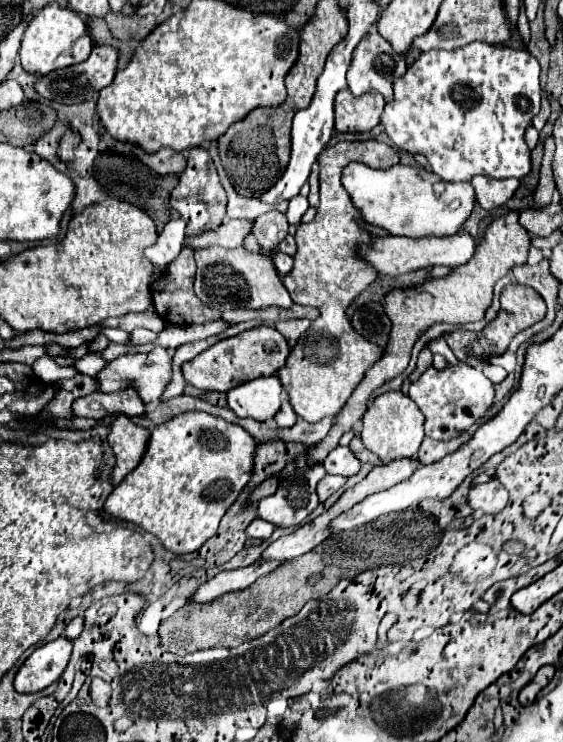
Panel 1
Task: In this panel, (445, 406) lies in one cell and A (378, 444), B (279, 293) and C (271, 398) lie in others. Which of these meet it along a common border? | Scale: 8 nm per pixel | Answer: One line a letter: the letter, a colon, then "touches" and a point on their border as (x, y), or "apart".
A: touches (419, 410)
B: apart
C: apart

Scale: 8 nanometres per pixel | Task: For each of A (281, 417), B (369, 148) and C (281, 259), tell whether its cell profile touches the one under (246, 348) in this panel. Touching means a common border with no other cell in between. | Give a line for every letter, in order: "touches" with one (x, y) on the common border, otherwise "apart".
A: apart
B: touches (285, 361)
C: apart

